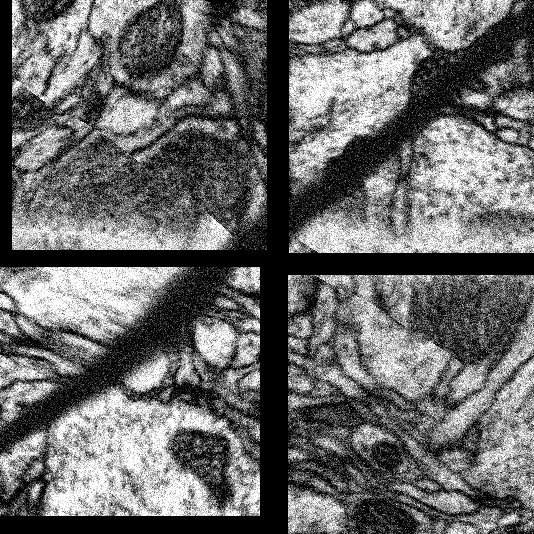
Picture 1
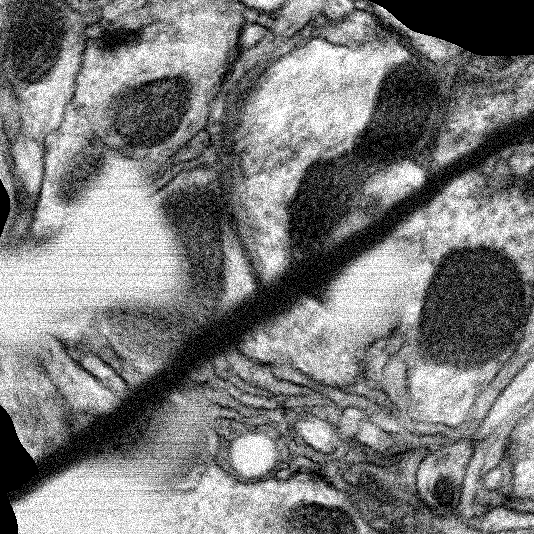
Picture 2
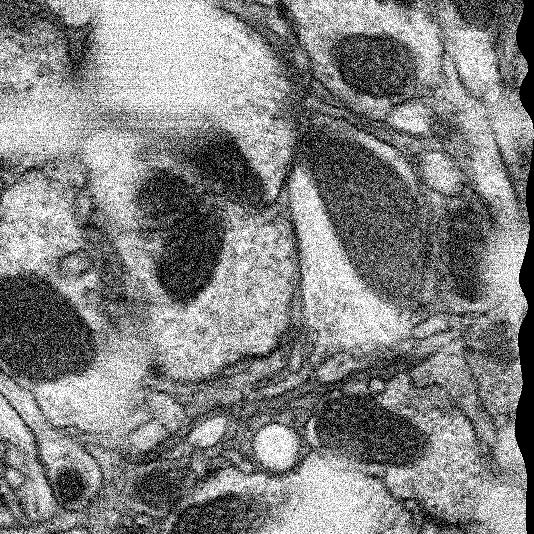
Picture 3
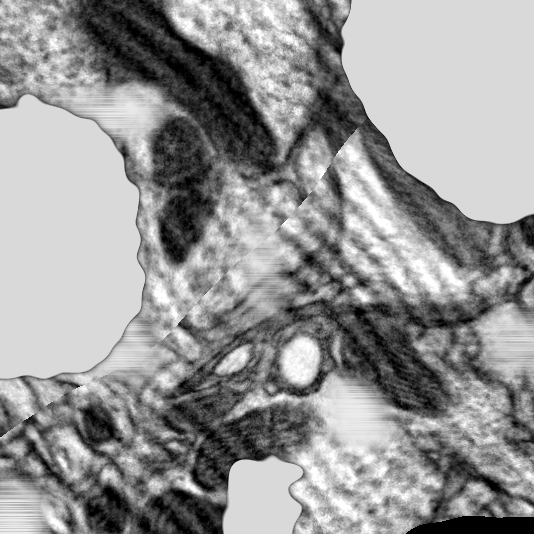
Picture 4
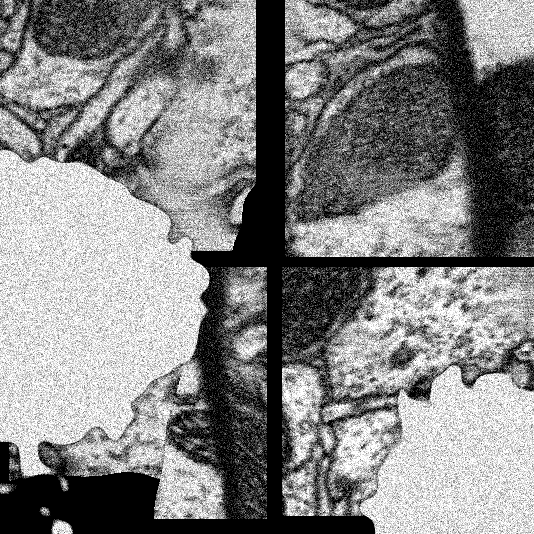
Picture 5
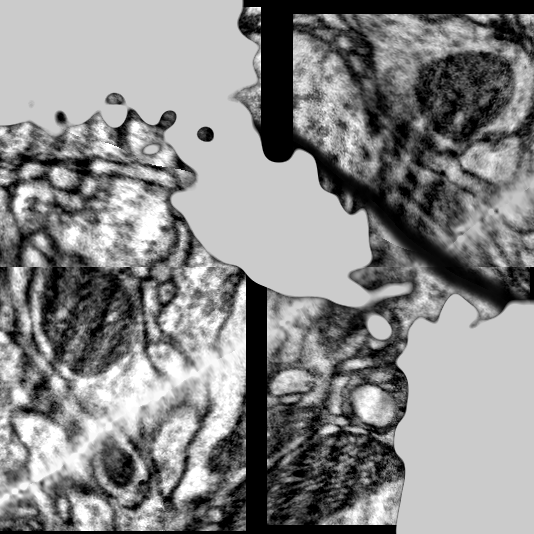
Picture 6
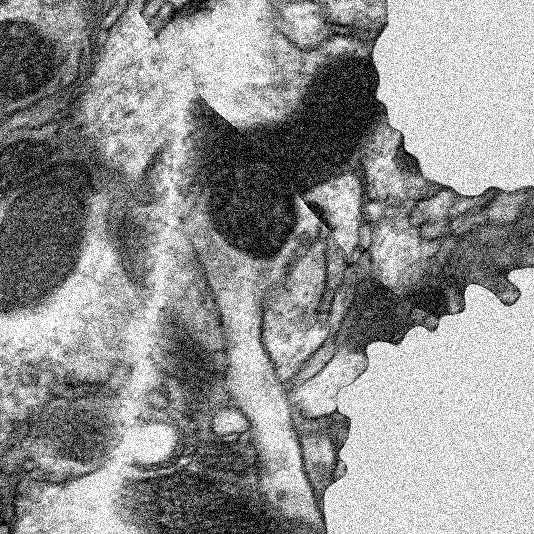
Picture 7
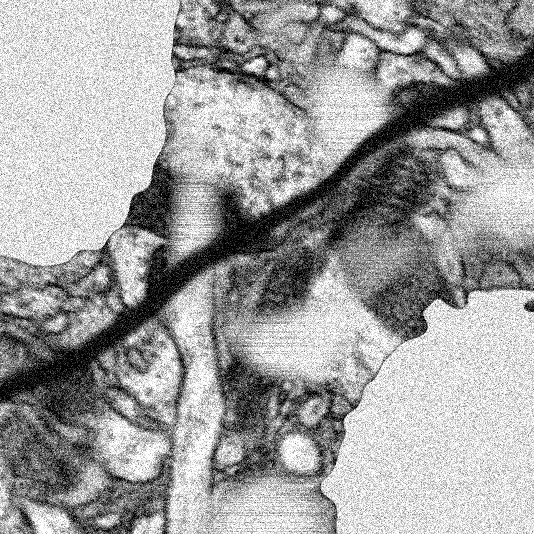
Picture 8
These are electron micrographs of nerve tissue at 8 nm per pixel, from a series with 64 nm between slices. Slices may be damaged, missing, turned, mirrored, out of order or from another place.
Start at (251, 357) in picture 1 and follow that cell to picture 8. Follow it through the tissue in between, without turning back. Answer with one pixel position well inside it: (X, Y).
(119, 400)

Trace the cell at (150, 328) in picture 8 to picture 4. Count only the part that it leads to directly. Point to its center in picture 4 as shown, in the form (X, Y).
(194, 266)

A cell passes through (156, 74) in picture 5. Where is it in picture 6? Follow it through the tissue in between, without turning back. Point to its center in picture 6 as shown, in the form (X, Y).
(49, 447)

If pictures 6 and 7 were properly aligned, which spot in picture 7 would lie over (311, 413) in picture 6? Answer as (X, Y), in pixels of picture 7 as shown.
(212, 451)

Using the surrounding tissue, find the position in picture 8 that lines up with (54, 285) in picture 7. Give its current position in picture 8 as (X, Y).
(378, 308)

